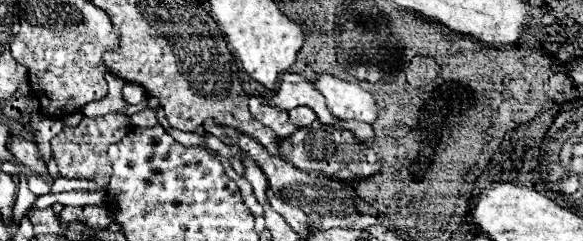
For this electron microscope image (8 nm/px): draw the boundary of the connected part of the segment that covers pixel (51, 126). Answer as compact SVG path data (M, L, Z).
M34 114L32 122L30 122L30 128L32 128L34 136L36 136L36 142L38 142L42 158L48 162L50 156L52 156L50 138L64 128L62 120L60 118L48 118L48 116L42 116L42 114Z

